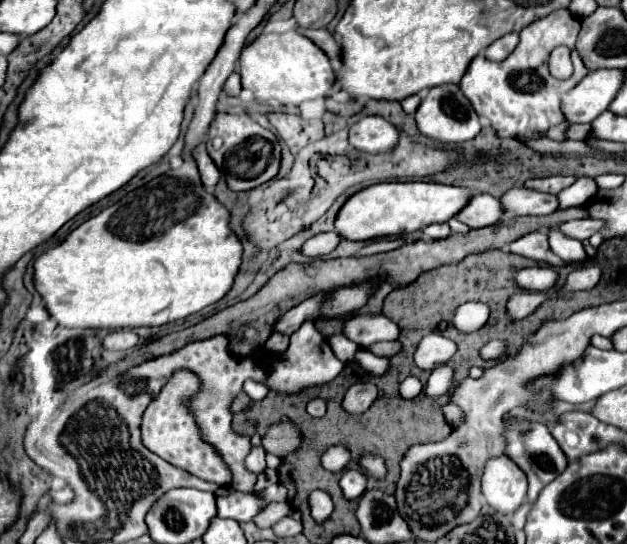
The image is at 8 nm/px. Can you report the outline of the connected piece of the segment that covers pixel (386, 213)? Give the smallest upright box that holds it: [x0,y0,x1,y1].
[335,182,471,240]

